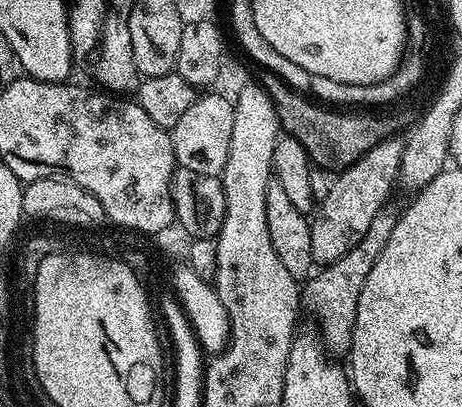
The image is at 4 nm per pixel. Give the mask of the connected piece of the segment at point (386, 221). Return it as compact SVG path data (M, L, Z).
M383 205L376 213L376 217L372 217L372 225L368 225L368 233L355 247L348 249L348 253L344 253L344 257L323 266L317 274L305 280L305 310L307 307L308 310L318 314L318 319L322 322L320 334L331 356L342 357L350 350L356 309L360 301L360 293L364 289L364 281L368 277L368 273L372 273L372 265L376 265L376 257L380 257L384 245L388 245L388 237L392 237L392 229L396 229L399 214L399 208Z

